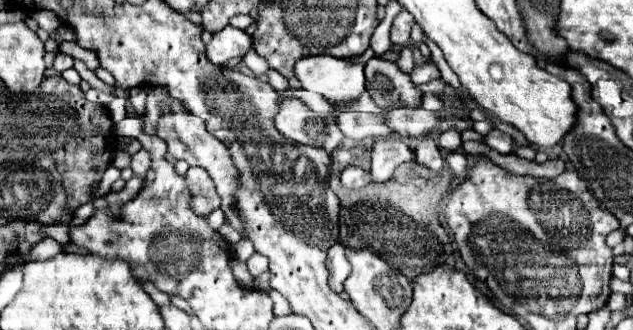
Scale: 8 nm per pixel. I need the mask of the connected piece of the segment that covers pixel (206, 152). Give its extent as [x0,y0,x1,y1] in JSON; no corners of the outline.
[157,96,243,234]

